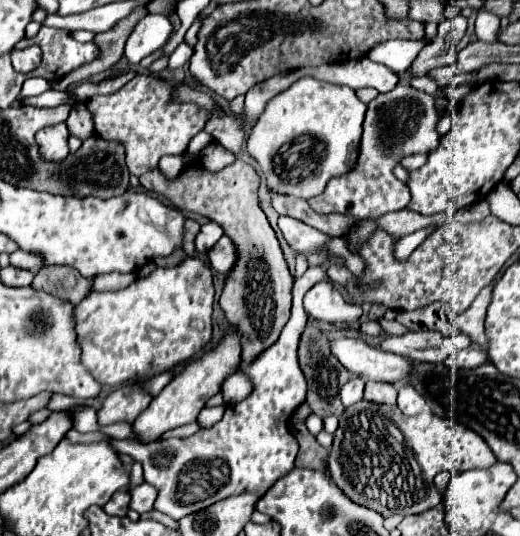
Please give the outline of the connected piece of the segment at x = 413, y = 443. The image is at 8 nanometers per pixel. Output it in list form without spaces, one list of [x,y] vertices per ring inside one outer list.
[[[360,400],[344,410],[334,444],[328,456],[330,474],[336,486],[356,504],[376,510],[384,518],[394,514],[420,514],[442,502],[436,492],[434,476],[442,470],[464,472],[488,468],[496,456],[482,442],[482,436],[456,420],[440,418],[430,410],[428,402],[416,416],[404,416],[398,406],[374,404]]]

